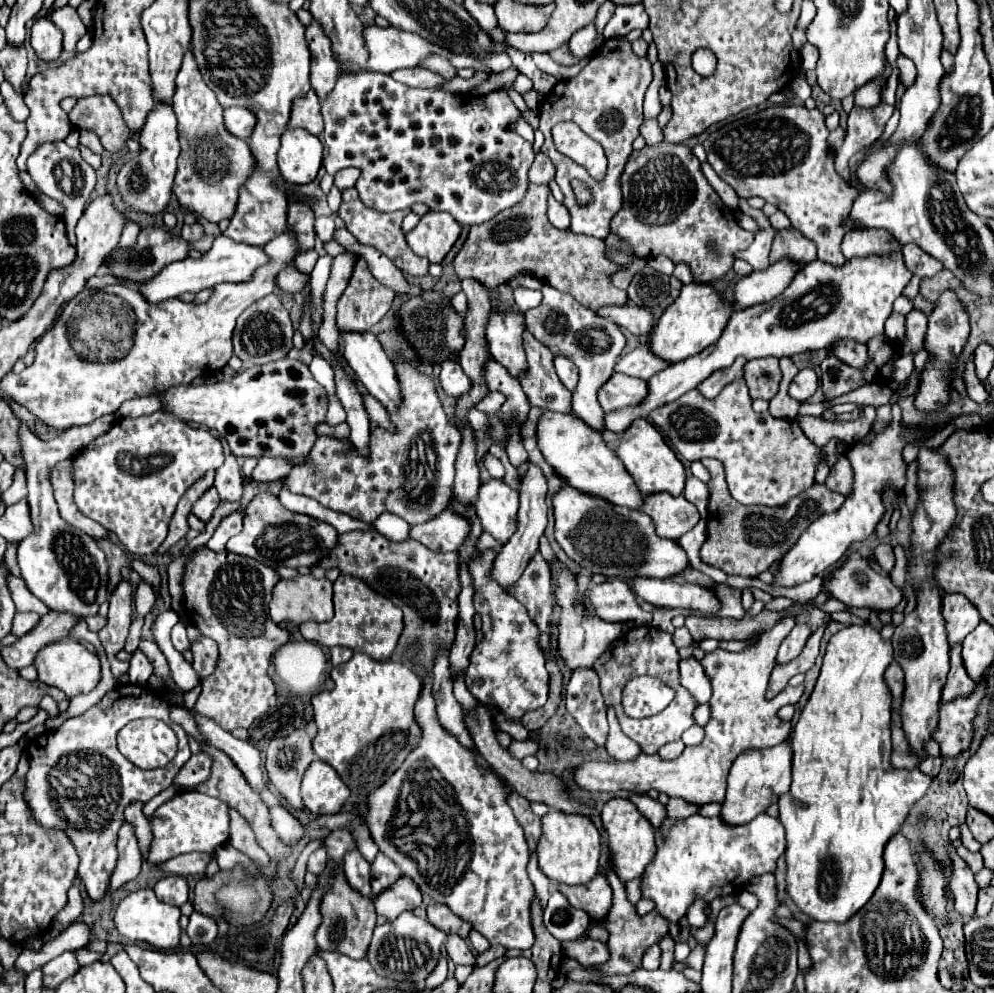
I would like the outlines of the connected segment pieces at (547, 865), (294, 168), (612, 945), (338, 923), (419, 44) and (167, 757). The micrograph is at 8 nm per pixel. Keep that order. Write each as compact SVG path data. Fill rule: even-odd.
M549 811L543 819L543 833L537 841L537 861L539 869L553 881L565 885L587 883L599 871L601 859L601 833L595 827L593 819L579 813Z
M287 129L281 135L281 147L277 153L277 163L281 177L287 183L305 185L317 177L323 161L323 145L319 137L307 133L305 129Z
M609 869L607 871L607 881L609 885L613 887L613 905L611 905L611 911L607 915L607 919L603 921L603 927L609 931L609 941L607 941L607 947L609 947L609 959L603 963L603 965L593 965L593 967L587 967L589 971L597 971L601 977L613 977L613 975L629 975L631 971L639 969L641 967L641 957L645 953L645 949L653 943L657 943L663 935L669 933L671 929L671 921L665 919L663 915L659 915L657 911L651 911L643 917L639 917L635 913L635 907L627 901L627 895L625 895L625 883L619 881L619 877Z
M339 867L333 869L331 889L323 895L319 911L321 911L321 925L315 931L317 947L321 951L335 951L351 959L363 959L375 927L375 907L373 907L373 899L363 897L357 889L353 889L347 883L343 869Z
M377 25L365 27L363 39L367 41L369 49L367 71L391 73L395 69L417 67L423 59L431 55L449 57L447 49L431 45L429 41L423 41L423 37L395 27L387 29L381 29Z
M159 719L127 723L117 735L119 751L137 767L165 767L177 753L177 735Z

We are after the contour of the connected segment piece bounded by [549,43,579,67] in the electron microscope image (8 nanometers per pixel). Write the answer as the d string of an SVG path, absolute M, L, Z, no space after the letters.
M563 43L561 47L549 51L549 57L551 57L555 63L565 65L565 67L571 67L571 65L577 65L577 63L579 63L579 59L573 57L571 51L569 51L569 43Z

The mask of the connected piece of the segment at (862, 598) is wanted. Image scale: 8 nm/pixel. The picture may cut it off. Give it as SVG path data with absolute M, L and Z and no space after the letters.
M851 555L851 559L833 573L827 581L827 591L847 607L885 611L895 609L901 601L901 591L895 589L893 581L887 575L875 573L859 555Z

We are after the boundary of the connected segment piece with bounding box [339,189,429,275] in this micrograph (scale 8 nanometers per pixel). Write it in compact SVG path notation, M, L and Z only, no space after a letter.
M347 189L343 193L343 201L341 201L341 207L339 207L339 217L345 221L345 227L355 235L355 239L363 245L371 245L375 247L377 251L385 253L387 257L391 257L391 261L401 269L401 271L409 271L411 275L425 275L427 273L427 267L429 267L429 261L411 253L405 237L403 237L403 231L401 231L401 221L403 217L409 213L407 211L395 211L395 213L383 213L383 211L377 211L377 209L371 209L367 205L363 205L363 201L359 199L359 193L357 189Z

